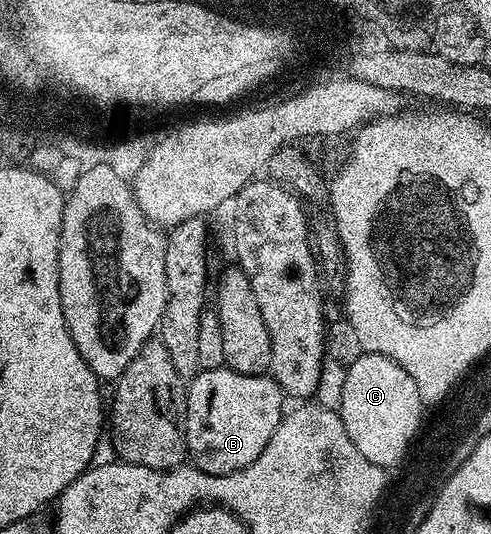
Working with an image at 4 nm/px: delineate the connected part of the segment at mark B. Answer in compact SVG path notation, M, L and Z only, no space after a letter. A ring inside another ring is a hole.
M223 368L221 370L201 370L195 378L189 379L188 389L186 391L186 449L189 457L192 459L193 465L198 466L209 474L231 474L240 468L248 468L248 464L255 462L260 456L260 452L264 452L268 440L272 440L272 432L276 432L276 428L282 422L284 417L282 401L284 401L284 395L273 377L260 374L241 374L229 368Z

